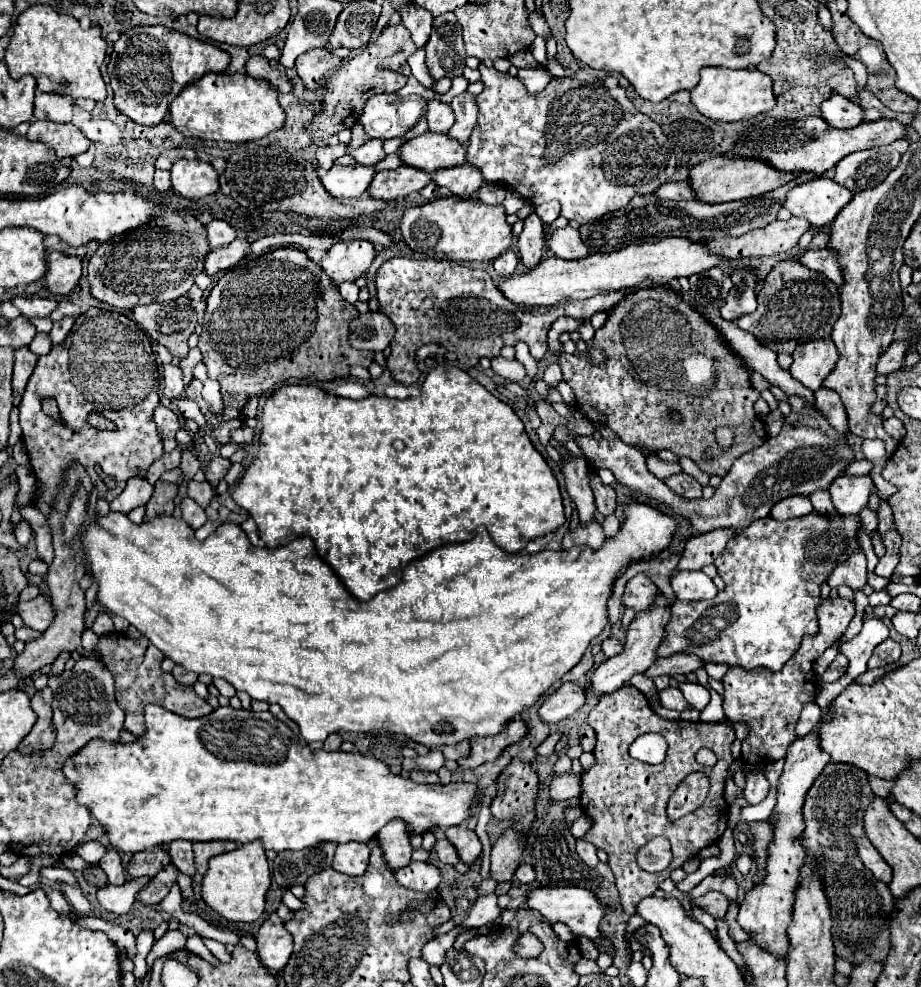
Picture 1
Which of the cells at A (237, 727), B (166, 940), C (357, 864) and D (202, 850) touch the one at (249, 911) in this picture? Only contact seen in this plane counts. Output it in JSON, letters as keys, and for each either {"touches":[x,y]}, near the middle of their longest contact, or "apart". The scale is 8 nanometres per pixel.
{"A":{"touches":[254,840]},"B":"apart","C":"apart","D":{"touches":[208,862]}}

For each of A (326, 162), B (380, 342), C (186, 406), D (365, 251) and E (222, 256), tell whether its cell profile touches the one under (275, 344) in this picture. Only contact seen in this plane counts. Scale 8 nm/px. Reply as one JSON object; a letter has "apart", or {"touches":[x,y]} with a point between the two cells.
{"A":"apart","B":{"touches":[349,341]},"C":{"touches":[199,408]},"D":{"touches":[327,275]},"E":{"touches":[235,265]}}

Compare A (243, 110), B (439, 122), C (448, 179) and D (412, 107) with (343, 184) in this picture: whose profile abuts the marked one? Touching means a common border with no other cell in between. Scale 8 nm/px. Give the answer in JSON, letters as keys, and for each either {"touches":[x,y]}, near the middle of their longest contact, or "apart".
{"A":"apart","B":"apart","C":"apart","D":"apart"}

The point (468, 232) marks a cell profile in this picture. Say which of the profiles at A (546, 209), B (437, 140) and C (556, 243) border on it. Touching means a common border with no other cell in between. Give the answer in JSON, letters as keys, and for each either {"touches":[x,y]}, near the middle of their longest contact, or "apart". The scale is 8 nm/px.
{"A":"apart","B":"apart","C":"apart"}

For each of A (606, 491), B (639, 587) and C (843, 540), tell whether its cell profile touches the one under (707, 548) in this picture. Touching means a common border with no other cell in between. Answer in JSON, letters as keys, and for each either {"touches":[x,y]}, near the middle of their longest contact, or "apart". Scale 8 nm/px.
{"A":"apart","B":"apart","C":{"touches":[725,548]}}

